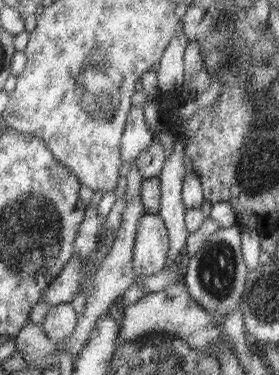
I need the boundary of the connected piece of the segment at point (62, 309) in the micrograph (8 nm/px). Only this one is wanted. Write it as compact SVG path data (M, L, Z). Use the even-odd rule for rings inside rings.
M63 303L52 307L48 314L40 321L44 331L46 331L46 335L58 346L64 339L74 333L78 316L70 303Z

